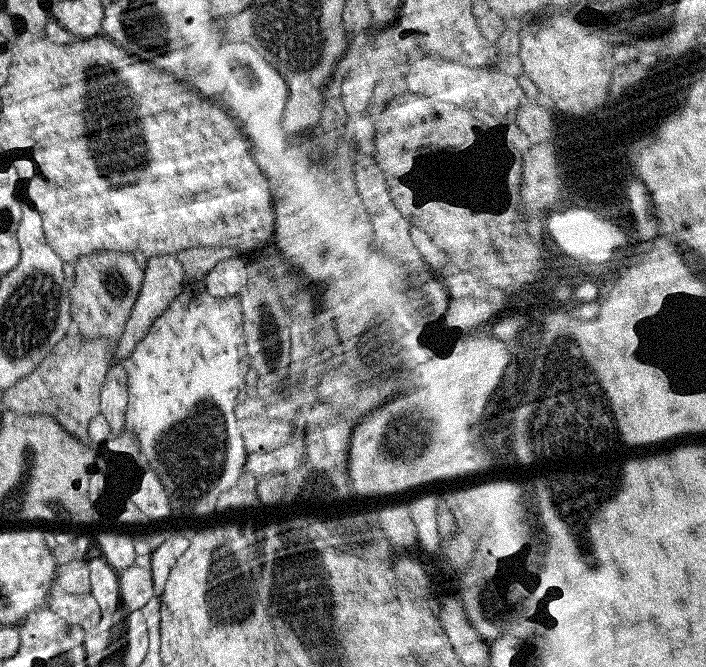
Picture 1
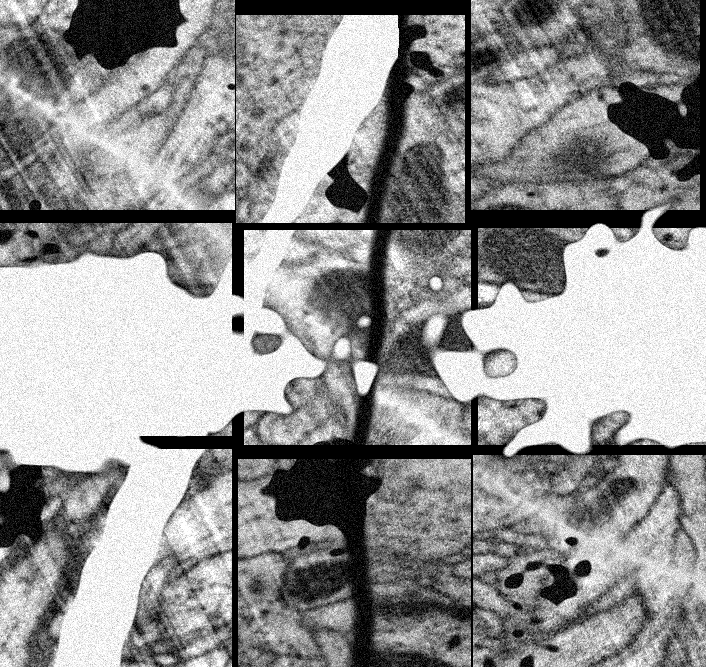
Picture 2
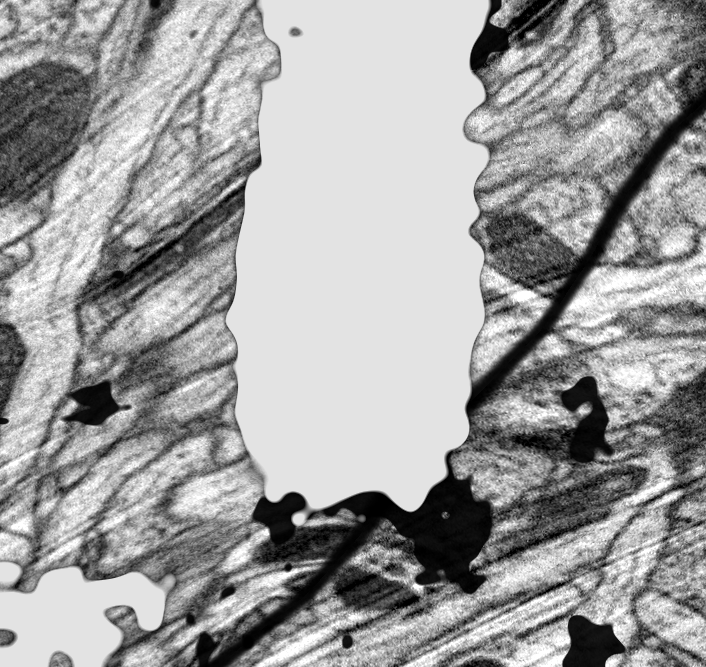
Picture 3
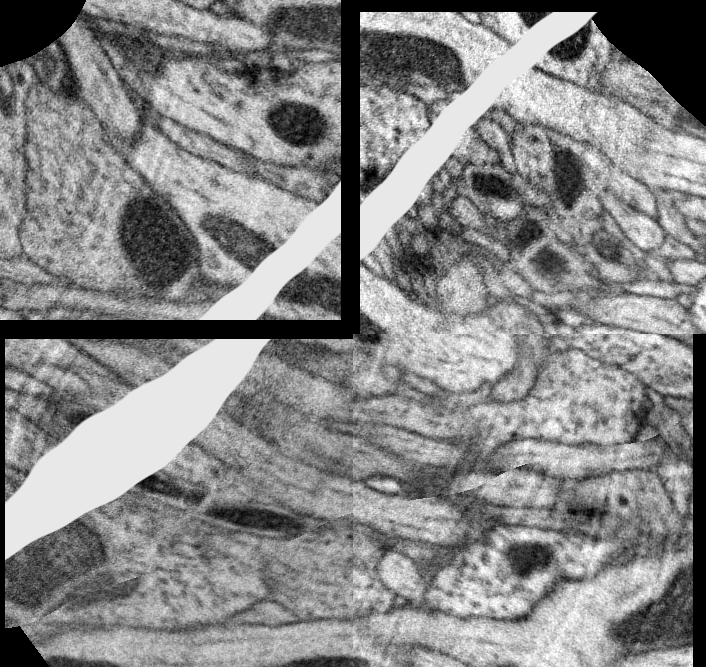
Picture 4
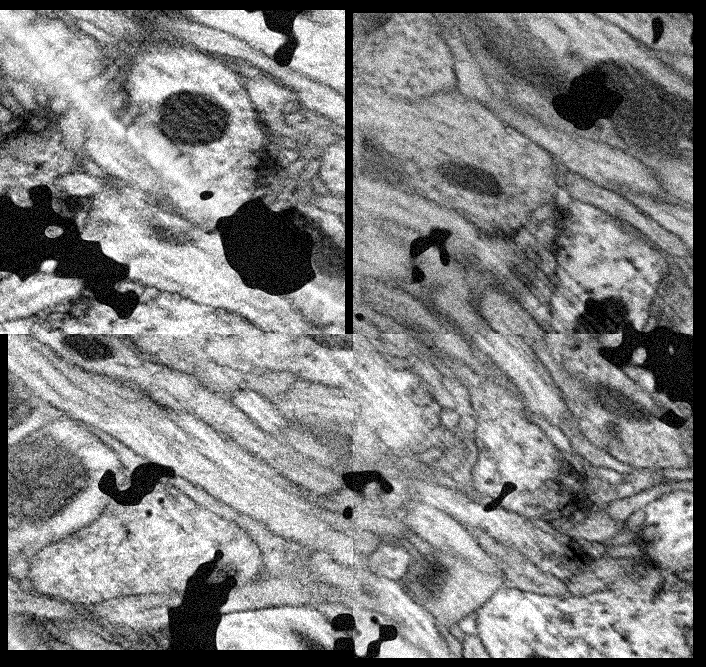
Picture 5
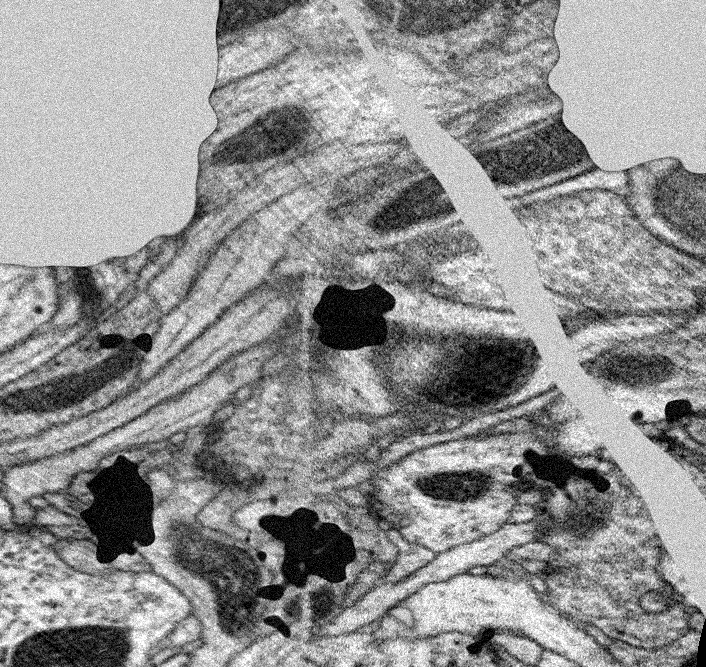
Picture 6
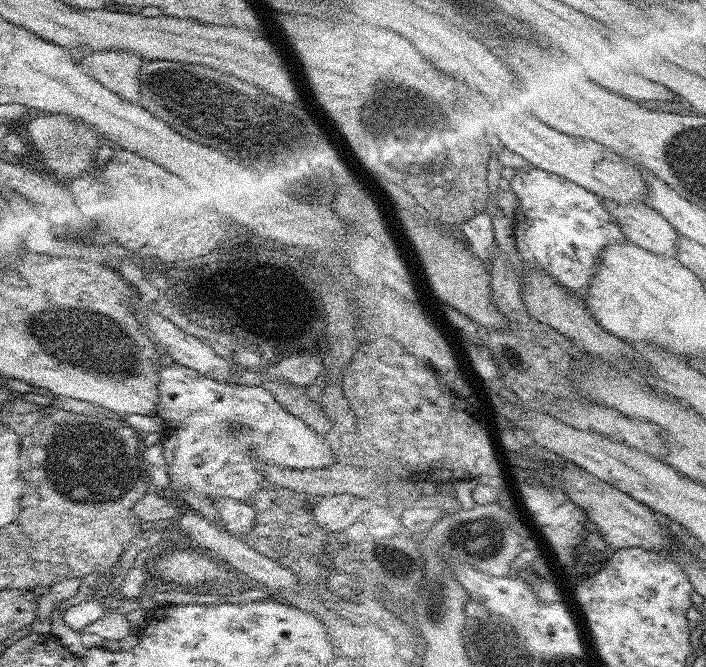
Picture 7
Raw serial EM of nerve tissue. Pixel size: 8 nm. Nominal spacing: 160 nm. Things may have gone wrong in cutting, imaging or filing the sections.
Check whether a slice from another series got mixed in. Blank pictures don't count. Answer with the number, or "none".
1

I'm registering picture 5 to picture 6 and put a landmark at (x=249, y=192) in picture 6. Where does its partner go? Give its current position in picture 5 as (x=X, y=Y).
(x=438, y=210)

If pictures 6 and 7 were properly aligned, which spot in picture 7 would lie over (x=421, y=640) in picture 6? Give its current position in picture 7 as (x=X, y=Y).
(x=221, y=622)

